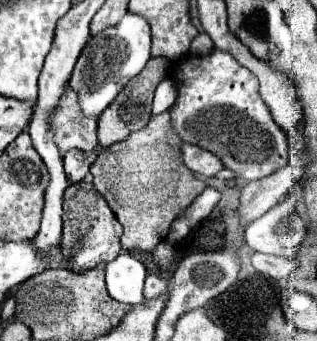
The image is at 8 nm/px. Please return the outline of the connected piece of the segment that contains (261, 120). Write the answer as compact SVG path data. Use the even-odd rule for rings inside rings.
M212 48L206 56L190 56L176 66L172 80L176 84L178 96L174 106L170 108L170 122L172 122L172 130L176 130L182 142L194 144L212 154L218 154L224 168L232 170L244 182L260 180L280 170L288 162L290 142L284 130L272 120L268 106L264 106L264 100L260 98L260 92L258 92L256 76L248 72L244 66L240 66L232 58L232 54Z

